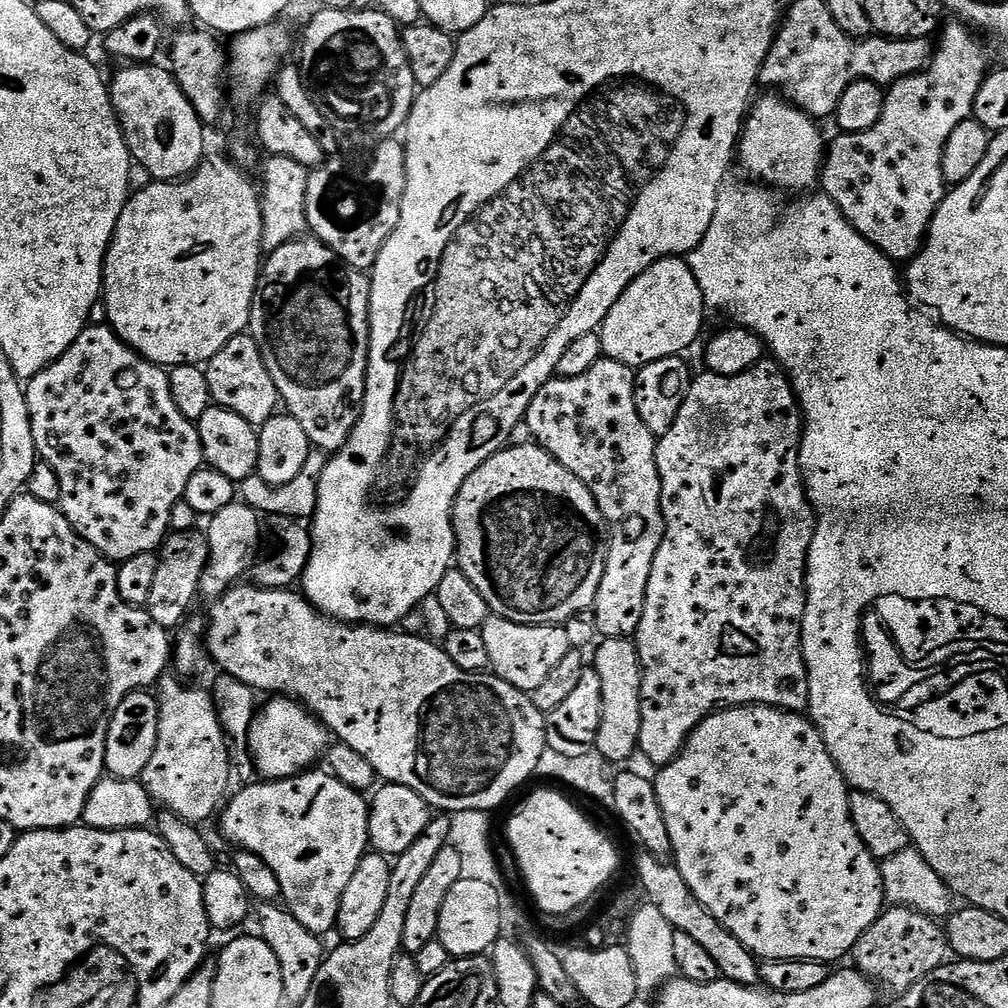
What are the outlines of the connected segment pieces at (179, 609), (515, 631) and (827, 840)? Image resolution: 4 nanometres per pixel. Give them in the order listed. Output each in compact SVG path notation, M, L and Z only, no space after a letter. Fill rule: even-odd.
M200 530L172 532L160 545L158 555L160 557L158 575L154 577L154 586L150 589L146 607L150 618L154 618L158 626L176 630L189 619L188 611L200 596L202 574L208 565L208 537Z
M491 614L480 628L486 650L490 653L491 671L498 678L510 682L510 686L529 694L539 690L550 672L572 648L568 632L567 627L558 624L519 624Z
M741 704L738 708L721 708L707 716L690 734L683 750L674 758L674 762L663 765L654 776L656 793L666 818L666 830L670 830L672 856L676 869L686 878L686 886L761 961L765 960L823 960L833 962L847 957L852 948L866 934L866 930L885 911L886 901L880 864L866 850L854 822L850 818L848 793L850 785L838 770L822 734L807 715L798 712L785 712L783 708L773 708L771 704Z

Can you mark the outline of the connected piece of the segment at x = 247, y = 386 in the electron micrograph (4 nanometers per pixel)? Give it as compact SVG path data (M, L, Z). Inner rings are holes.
M251 334L230 338L230 342L226 342L226 346L222 346L222 350L218 350L218 354L208 361L206 371L215 407L230 410L238 414L238 418L246 418L246 422L257 426L262 426L269 418L277 415L281 398L274 386L274 378L270 378L270 370L266 370L262 350Z

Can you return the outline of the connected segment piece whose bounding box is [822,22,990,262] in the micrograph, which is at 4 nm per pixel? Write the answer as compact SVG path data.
M945 23L943 25L942 31L939 33L939 36L941 35L940 44L938 40L932 53L932 61L918 74L907 76L906 78L896 81L895 84L891 85L891 87L885 91L882 118L878 118L877 124L870 126L870 130L846 132L837 135L837 140L834 141L833 144L831 141L826 148L824 170L822 173L823 195L828 196L840 207L842 214L851 222L854 226L854 230L858 230L858 234L862 234L874 247L878 250L882 250L882 254L886 254L897 262L911 261L913 256L920 253L920 247L924 245L924 238L928 234L930 222L934 218L938 206L946 195L946 185L944 175L942 174L942 150L946 150L946 138L950 138L950 133L958 127L958 122L966 122L972 116L974 98L978 98L978 90L982 86L985 76L987 76L990 71L990 65L988 65L988 48L979 40L978 37L980 36L966 23L953 23L954 24Z

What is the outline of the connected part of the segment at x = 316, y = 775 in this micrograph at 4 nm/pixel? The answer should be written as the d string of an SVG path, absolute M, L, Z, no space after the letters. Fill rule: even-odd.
M309 770L299 776L285 780L261 779L260 784L248 784L236 797L223 805L220 828L230 843L237 849L252 852L278 878L278 886L283 903L294 918L317 937L323 932L333 931L338 918L338 906L342 906L342 894L346 894L346 885L354 878L354 870L369 851L368 809L369 801L361 793L346 786L331 771L316 772Z

